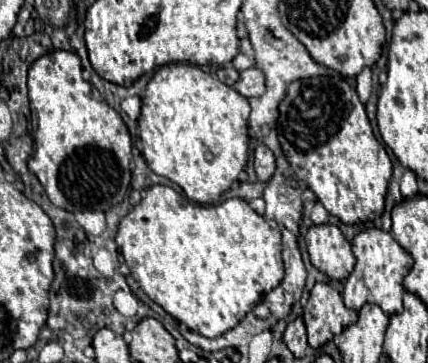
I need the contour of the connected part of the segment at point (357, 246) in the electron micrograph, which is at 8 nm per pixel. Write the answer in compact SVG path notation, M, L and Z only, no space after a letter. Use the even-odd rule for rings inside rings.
M376 227L360 231L352 239L352 251L356 255L356 265L354 265L354 271L348 275L348 279L344 281L344 291L342 291L342 299L346 307L358 311L364 303L376 303L388 315L400 313L402 295L404 295L402 281L412 267L410 253L388 231L382 231Z

